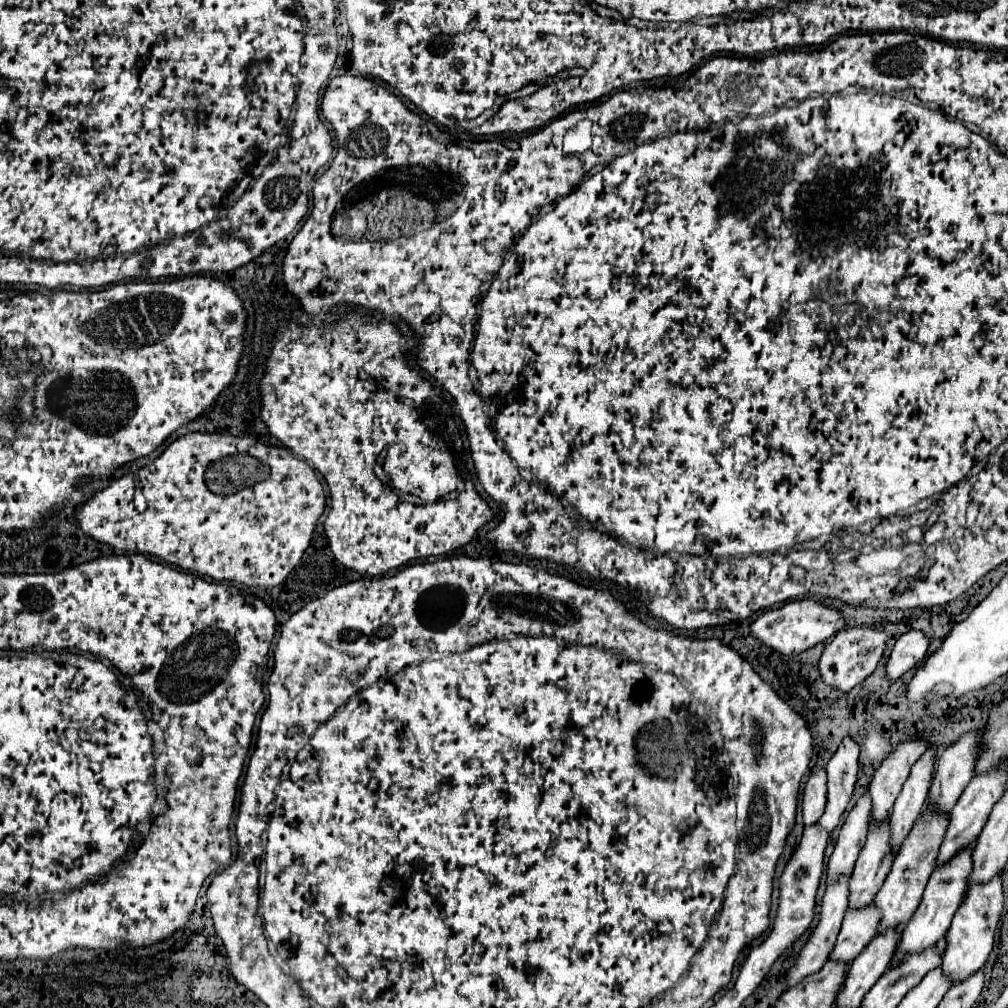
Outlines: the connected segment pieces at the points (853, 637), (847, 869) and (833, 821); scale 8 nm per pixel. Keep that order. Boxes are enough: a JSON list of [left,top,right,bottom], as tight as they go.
[[819,626,887,692],[827,792,871,884],[819,736,859,832]]

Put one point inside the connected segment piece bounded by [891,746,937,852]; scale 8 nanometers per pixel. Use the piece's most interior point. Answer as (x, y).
(912, 799)

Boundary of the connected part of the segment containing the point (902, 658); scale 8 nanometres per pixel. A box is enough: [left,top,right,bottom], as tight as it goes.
[887,630,929,680]

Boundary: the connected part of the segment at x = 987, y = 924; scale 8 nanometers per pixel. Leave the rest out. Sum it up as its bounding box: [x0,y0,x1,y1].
[943,874,1003,982]

